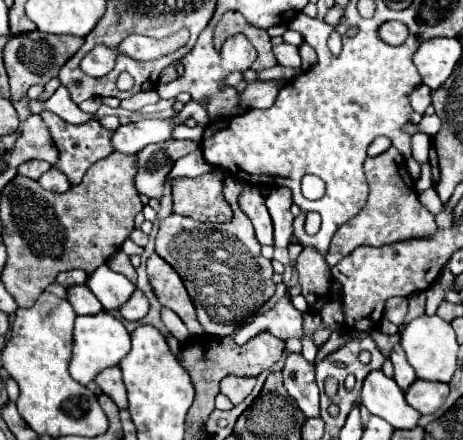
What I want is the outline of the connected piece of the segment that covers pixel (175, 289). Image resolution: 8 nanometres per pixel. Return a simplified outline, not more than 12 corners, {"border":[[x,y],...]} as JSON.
{"border":[[155,253],[147,279],[159,303],[175,311],[191,335],[201,335],[181,277]]}

